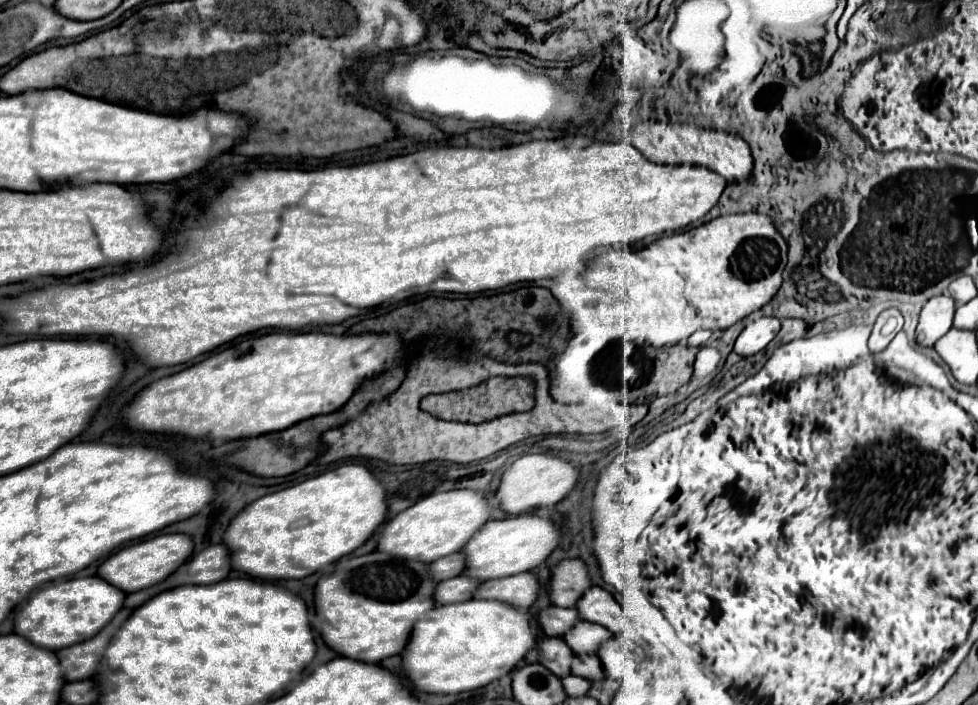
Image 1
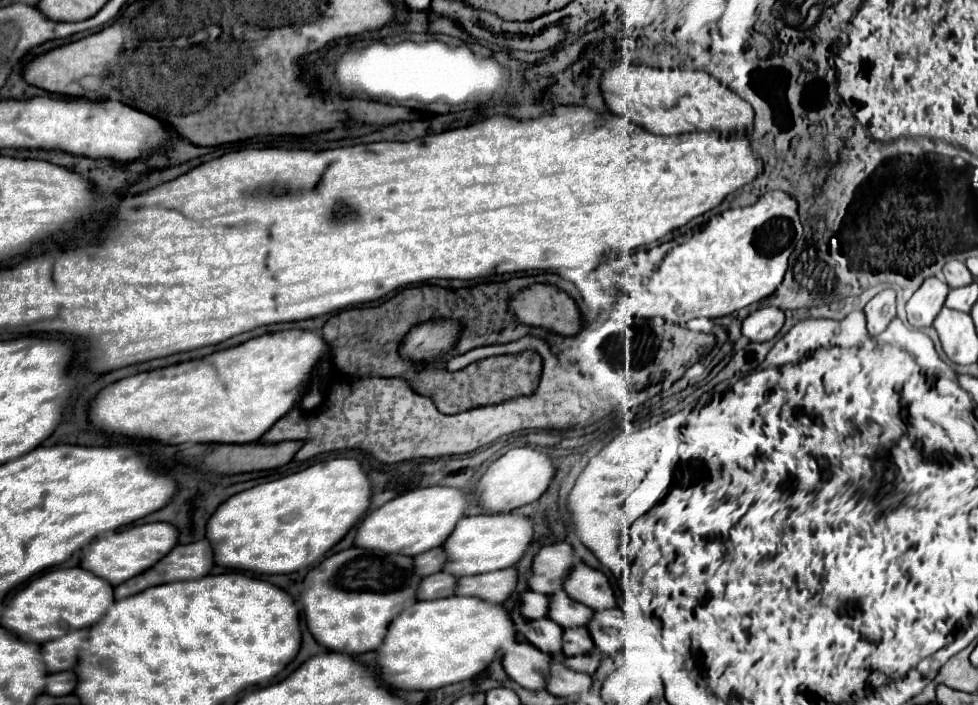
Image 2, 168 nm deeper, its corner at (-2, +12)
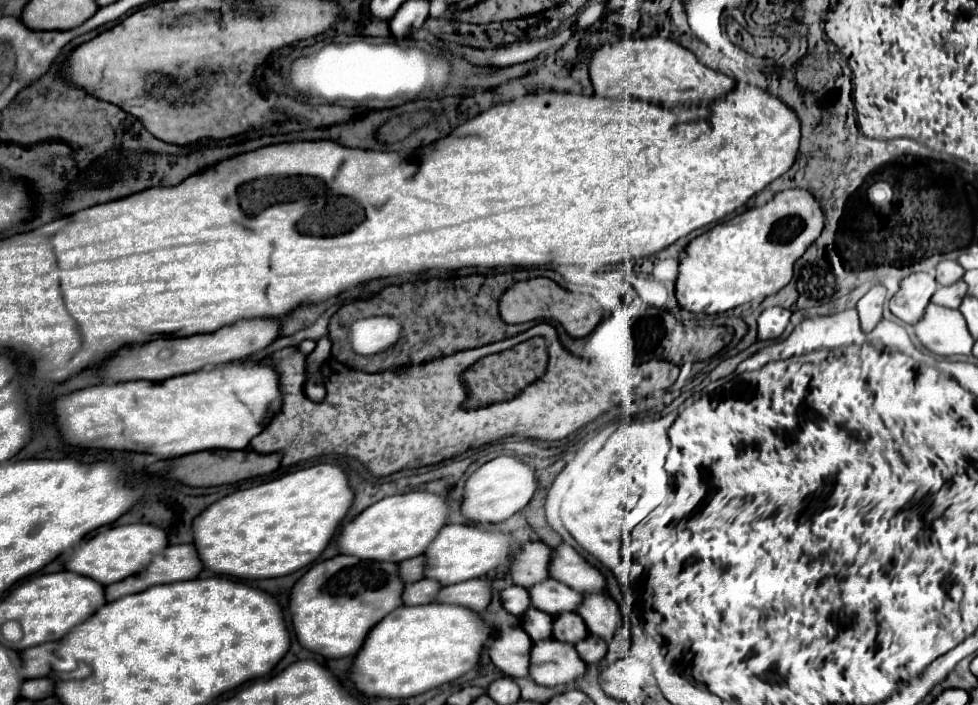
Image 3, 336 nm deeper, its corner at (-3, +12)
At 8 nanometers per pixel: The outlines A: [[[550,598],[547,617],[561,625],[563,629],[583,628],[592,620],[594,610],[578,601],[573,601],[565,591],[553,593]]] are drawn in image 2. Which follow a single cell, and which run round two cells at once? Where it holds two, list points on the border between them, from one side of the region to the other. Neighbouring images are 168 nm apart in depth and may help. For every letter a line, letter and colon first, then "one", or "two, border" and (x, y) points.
A: one

